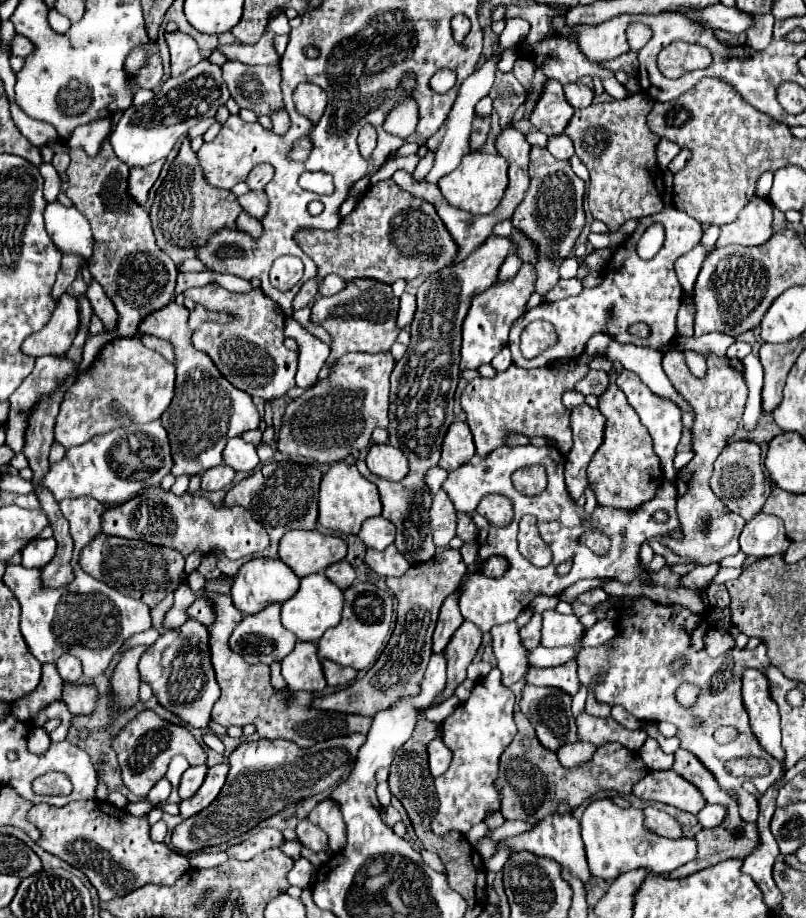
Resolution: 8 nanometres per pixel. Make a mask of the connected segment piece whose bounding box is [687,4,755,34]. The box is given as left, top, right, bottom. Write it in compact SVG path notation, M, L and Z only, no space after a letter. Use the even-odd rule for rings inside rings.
M715 4L715 6L709 6L699 12L689 12L687 16L693 20L703 20L713 30L725 30L725 32L733 32L733 34L747 32L755 24L753 14L747 14L737 8L727 8L723 4Z

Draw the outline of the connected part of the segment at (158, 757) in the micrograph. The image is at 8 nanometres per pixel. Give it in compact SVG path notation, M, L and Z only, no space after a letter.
M141 710L127 726L123 726L117 736L111 742L111 748L117 754L119 760L119 768L121 768L121 778L123 784L137 796L145 798L147 792L151 790L151 786L161 780L167 772L169 760L177 754L185 756L189 764L205 764L207 762L207 752L203 748L203 744L199 744L195 740L195 736L177 724L171 724L163 718L159 718L153 710Z

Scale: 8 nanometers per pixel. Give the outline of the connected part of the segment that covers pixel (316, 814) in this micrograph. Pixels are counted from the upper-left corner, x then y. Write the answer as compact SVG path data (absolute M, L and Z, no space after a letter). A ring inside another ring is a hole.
M331 800L319 802L307 814L307 820L313 822L315 826L321 826L321 830L327 832L329 846L333 848L333 852L339 852L345 846L345 824L341 820L341 814L339 814L339 808L335 802L331 802Z

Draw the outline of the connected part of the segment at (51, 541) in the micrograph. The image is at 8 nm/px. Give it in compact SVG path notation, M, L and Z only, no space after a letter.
M39 538L29 542L21 550L21 564L25 568L43 568L47 562L51 562L55 554L55 538Z

